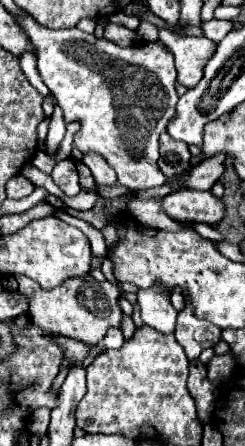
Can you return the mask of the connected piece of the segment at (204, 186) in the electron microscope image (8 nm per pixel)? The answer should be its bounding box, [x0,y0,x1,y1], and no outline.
[182,154,226,190]

